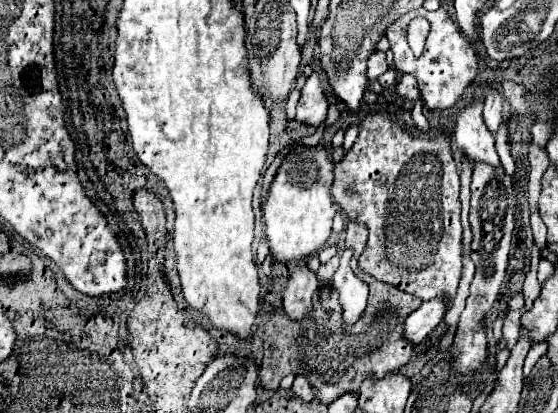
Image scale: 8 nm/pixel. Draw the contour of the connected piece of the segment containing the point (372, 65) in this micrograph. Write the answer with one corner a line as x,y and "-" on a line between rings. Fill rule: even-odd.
375,52
367,62
368,79
374,80
377,76
381,76
387,68
389,68
389,66
387,66
387,62
385,62
385,54
383,54
383,52

